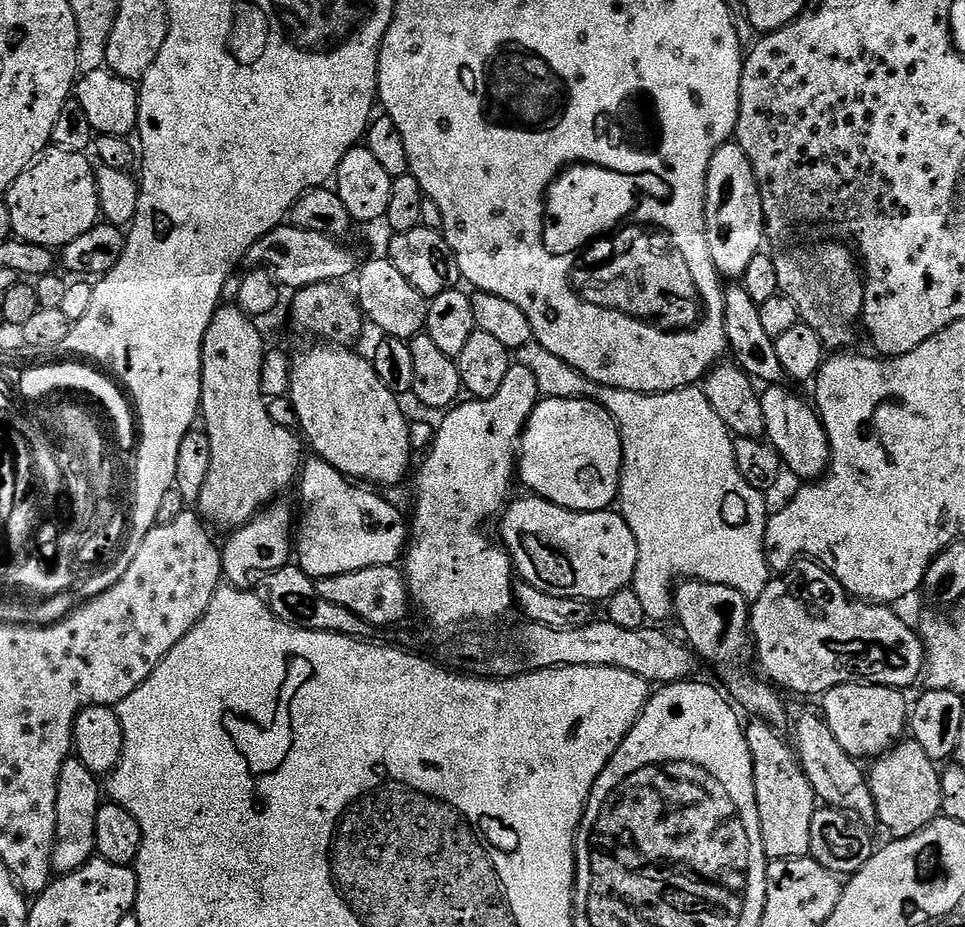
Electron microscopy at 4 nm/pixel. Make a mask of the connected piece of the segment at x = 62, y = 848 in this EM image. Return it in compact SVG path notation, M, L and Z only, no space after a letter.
M69 758L62 766L56 795L56 841L52 847L53 873L78 870L97 855L94 822L102 803L102 784L81 760Z

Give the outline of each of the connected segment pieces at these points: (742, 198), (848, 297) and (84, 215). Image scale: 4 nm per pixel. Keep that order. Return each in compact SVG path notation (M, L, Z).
M735 142L723 144L714 158L710 158L704 233L706 242L710 242L710 258L714 258L716 271L724 278L744 277L746 266L750 266L750 261L765 247L766 229L758 182L746 154Z
M828 244L817 252L775 257L780 292L796 303L801 321L820 335L825 346L836 348L832 350L847 349L844 347L852 340L852 323L855 320L857 323L864 311L865 277L858 267L857 257L849 252L840 244Z
M53 147L45 151L8 189L12 236L38 246L63 250L74 238L86 234L101 219L96 185L97 169L82 152Z

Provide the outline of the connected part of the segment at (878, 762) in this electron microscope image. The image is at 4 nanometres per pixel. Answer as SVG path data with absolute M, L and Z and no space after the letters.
M905 738L899 741L889 752L875 757L871 764L868 785L872 787L876 819L893 839L912 837L941 815L942 772L937 761L932 760L916 740Z

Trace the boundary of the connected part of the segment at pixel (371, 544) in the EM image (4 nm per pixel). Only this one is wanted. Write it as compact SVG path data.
M320 456L309 457L303 461L298 477L302 518L299 517L296 534L297 567L317 580L395 565L410 539L405 513L403 516L392 503L354 483Z

